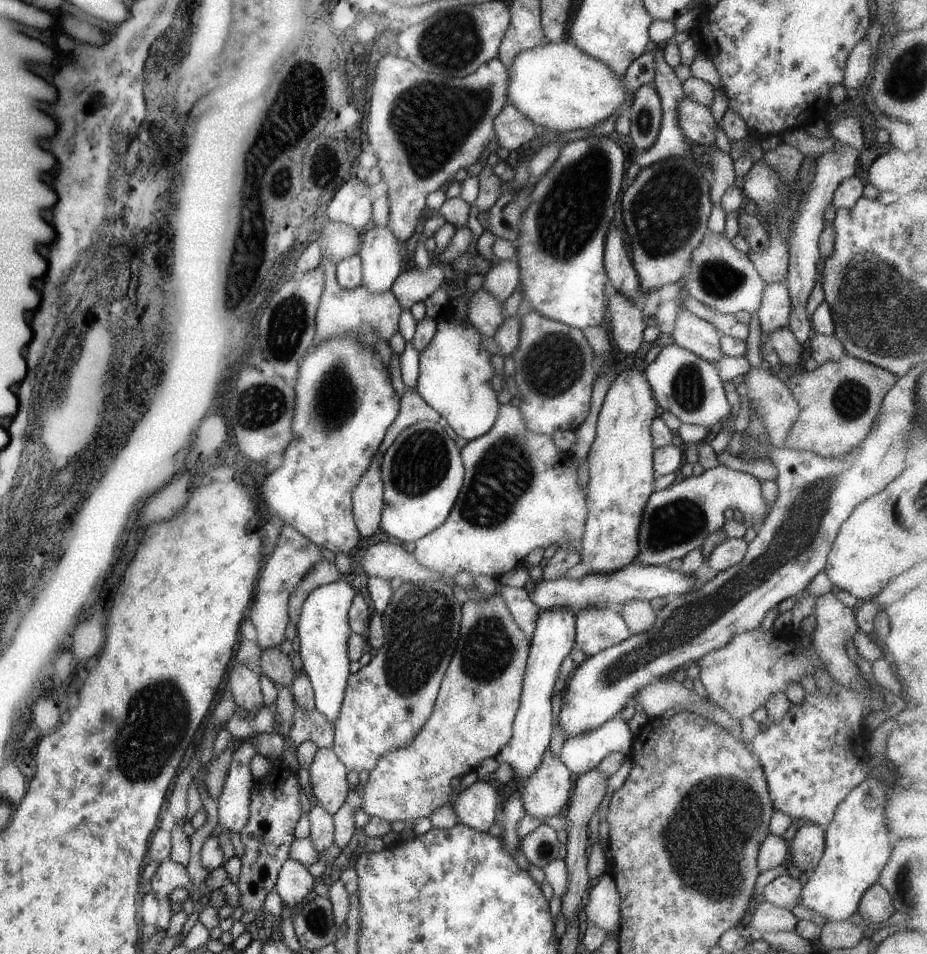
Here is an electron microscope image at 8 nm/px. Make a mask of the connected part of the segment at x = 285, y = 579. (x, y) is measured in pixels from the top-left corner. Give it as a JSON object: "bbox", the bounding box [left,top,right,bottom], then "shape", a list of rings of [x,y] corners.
{"bbox":[247,525,323,649],"shape":[[[283,525],[274,544],[271,554],[263,560],[258,572],[254,593],[250,603],[247,618],[255,628],[256,643],[260,649],[277,647],[285,638],[283,631],[288,617],[288,596],[293,587],[317,564],[323,557],[316,544],[297,532],[292,526]]]}

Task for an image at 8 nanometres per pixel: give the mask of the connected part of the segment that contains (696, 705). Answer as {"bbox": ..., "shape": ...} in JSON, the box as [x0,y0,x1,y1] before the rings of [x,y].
{"bbox":[631,678,740,738],"shape":[[[664,678],[652,680],[631,698],[632,702],[640,704],[649,719],[659,717],[665,710],[681,707],[682,710],[713,721],[735,738],[740,738],[738,719],[732,719],[721,707],[709,702],[707,698],[699,697],[692,690],[687,690],[680,682],[662,679]]]}

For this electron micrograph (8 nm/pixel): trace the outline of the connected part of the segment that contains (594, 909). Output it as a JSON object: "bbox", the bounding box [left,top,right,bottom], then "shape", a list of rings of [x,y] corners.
{"bbox":[583,870,620,936],"shape":[[[606,870],[601,875],[597,884],[587,892],[587,902],[583,907],[585,921],[616,936],[620,919],[620,898],[610,872]]]}

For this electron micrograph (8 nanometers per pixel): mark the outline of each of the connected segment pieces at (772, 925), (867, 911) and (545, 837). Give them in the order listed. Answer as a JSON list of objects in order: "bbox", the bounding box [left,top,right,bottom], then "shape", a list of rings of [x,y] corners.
[{"bbox":[747,899,797,933],"shape":[[[758,899],[758,904],[754,908],[751,918],[747,920],[750,927],[755,928],[760,933],[762,932],[779,932],[793,931],[797,918],[789,909],[776,907],[765,900]]]},{"bbox":[856,882,894,927],"shape":[[[877,882],[872,884],[861,897],[856,912],[875,927],[893,914],[894,906],[888,892]]]},{"bbox":[519,822,559,868],"shape":[[[541,822],[537,828],[520,840],[519,849],[528,860],[528,864],[542,868],[559,858],[559,841],[556,830]]]}]

